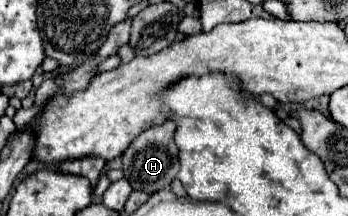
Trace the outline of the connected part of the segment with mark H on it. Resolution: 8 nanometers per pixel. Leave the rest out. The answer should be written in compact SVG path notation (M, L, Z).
M165 122L161 126L153 126L145 132L139 134L131 142L131 146L125 150L123 158L123 172L125 178L131 182L133 190L143 190L147 194L159 192L165 186L171 186L171 182L177 178L179 172L179 160L177 160L177 146L173 142L173 132L175 132L175 122Z

